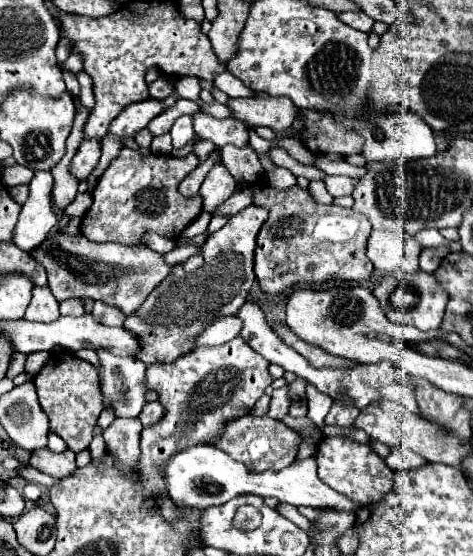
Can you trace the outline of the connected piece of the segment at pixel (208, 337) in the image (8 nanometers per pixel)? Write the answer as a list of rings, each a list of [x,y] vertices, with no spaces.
[[[224,316],[220,320],[212,322],[202,334],[196,336],[194,350],[222,346],[222,344],[230,342],[232,338],[236,338],[238,332],[240,332],[240,328],[242,328],[242,322],[236,316]]]

